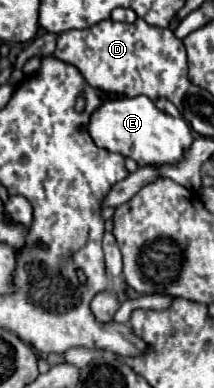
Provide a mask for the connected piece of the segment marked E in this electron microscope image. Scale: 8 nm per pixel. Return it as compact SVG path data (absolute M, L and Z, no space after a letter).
M148 96L106 100L90 118L88 132L100 148L130 156L138 166L176 166L184 160L184 152L192 146L192 128L184 118L172 118L160 112Z

